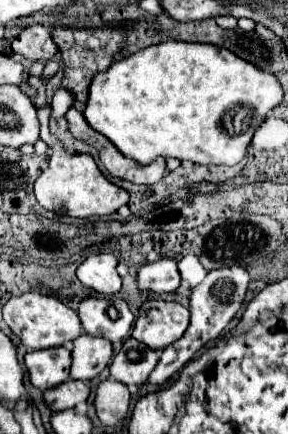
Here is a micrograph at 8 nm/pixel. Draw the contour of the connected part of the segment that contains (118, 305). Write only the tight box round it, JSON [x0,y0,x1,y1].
[78,297,134,349]

